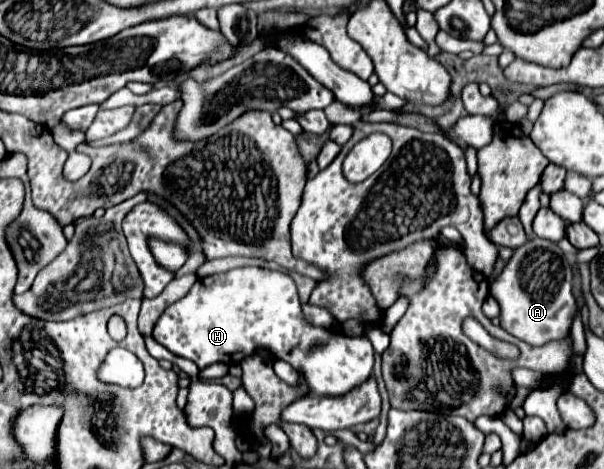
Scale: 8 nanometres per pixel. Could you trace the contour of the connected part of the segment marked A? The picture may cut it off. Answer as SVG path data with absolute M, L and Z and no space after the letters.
M532 237L514 249L500 277L490 285L490 293L502 309L502 329L520 341L544 345L546 341L562 339L570 333L572 315L576 313L576 299L572 295L572 269L562 249L558 249L554 241Z

